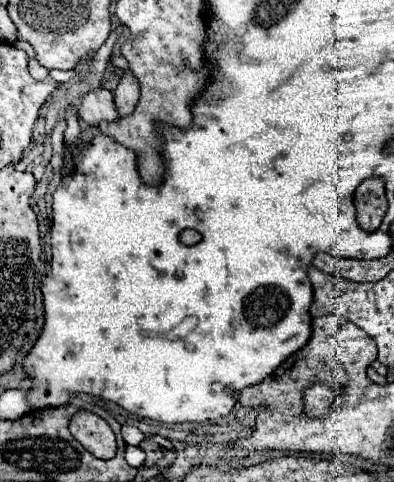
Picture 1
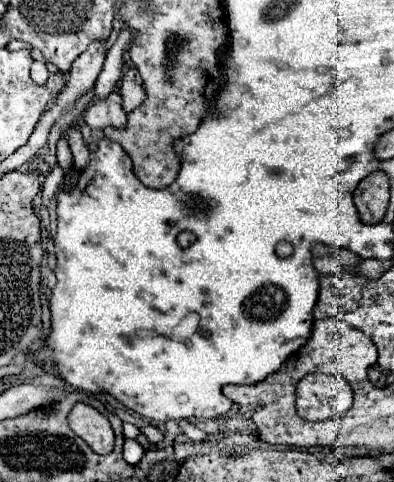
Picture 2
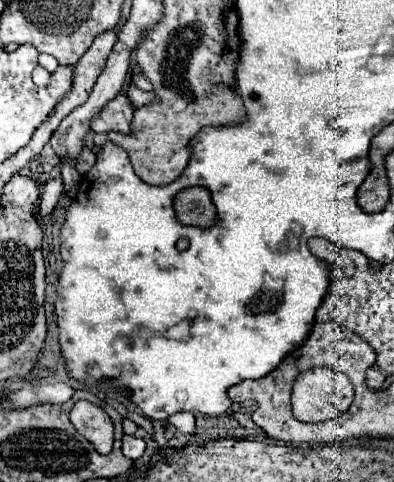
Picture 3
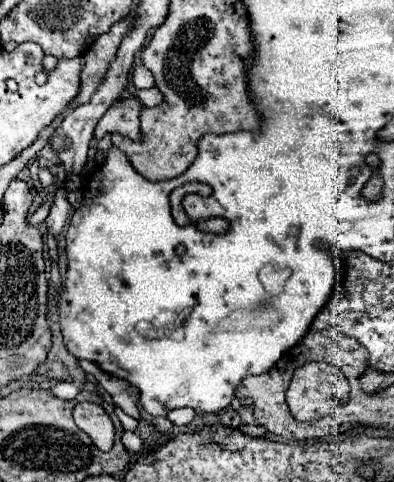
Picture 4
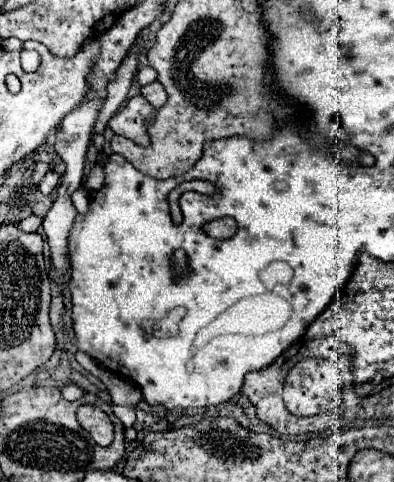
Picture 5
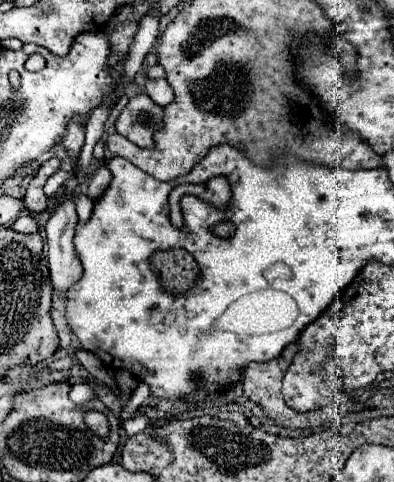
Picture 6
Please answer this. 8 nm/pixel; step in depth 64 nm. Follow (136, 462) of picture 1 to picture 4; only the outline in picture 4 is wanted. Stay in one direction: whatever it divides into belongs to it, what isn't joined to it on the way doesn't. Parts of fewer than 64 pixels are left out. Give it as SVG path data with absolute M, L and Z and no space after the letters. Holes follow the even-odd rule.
M124 432L122 444L124 444L124 448L126 448L130 454L138 454L138 452L142 452L142 448L144 448L144 442L142 442L142 438L140 438L136 432Z

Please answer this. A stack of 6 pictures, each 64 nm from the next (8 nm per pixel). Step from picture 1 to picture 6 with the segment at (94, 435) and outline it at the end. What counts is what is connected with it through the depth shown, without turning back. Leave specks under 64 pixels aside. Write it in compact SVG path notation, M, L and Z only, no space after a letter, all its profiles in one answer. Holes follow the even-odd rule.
M90 410L84 414L84 422L88 424L88 428L92 432L96 432L96 436L100 436L102 440L108 436L110 432L110 424L108 424L108 418L102 414L102 412L96 412L96 410Z

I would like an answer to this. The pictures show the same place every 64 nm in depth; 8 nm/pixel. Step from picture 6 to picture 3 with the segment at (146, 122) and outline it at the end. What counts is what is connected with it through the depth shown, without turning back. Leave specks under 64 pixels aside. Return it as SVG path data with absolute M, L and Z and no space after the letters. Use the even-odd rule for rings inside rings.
M118 94L116 98L112 98L112 100L96 114L96 118L90 122L90 128L92 128L94 132L116 130L116 132L130 134L132 112L134 112L134 108L130 106L128 98L126 98L124 94Z

